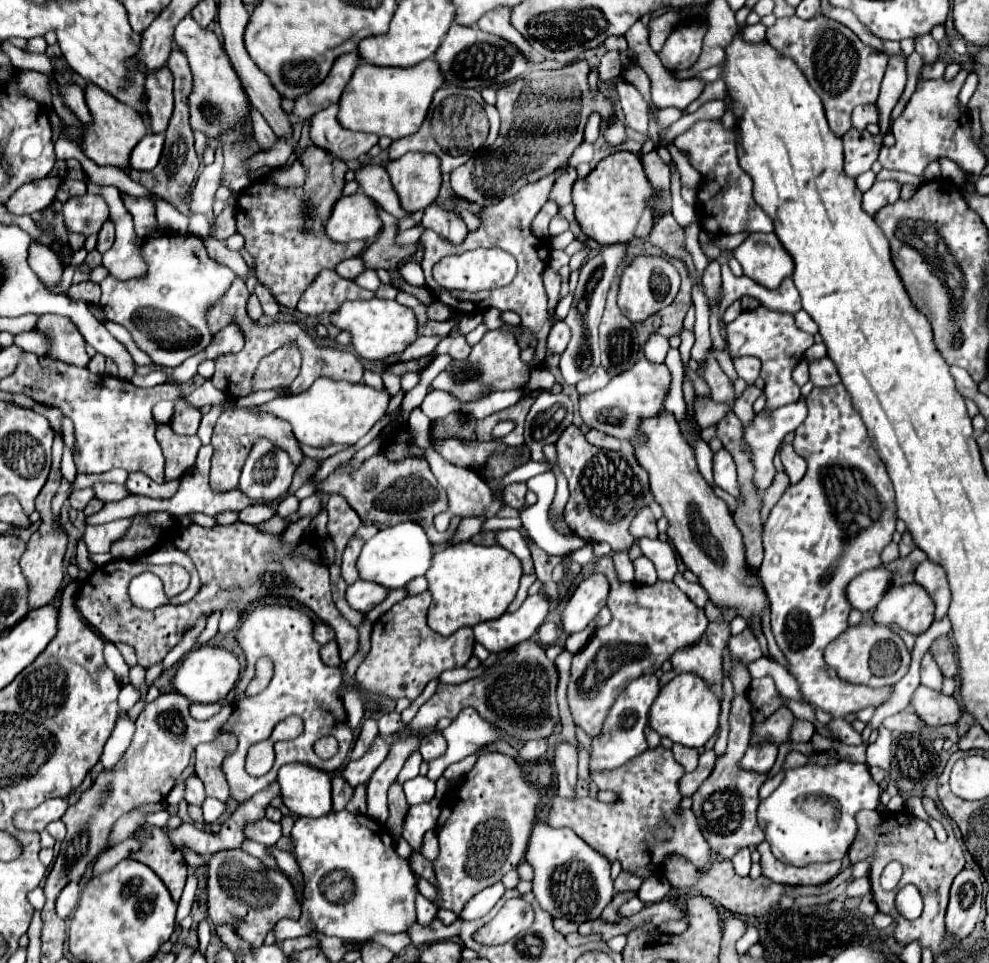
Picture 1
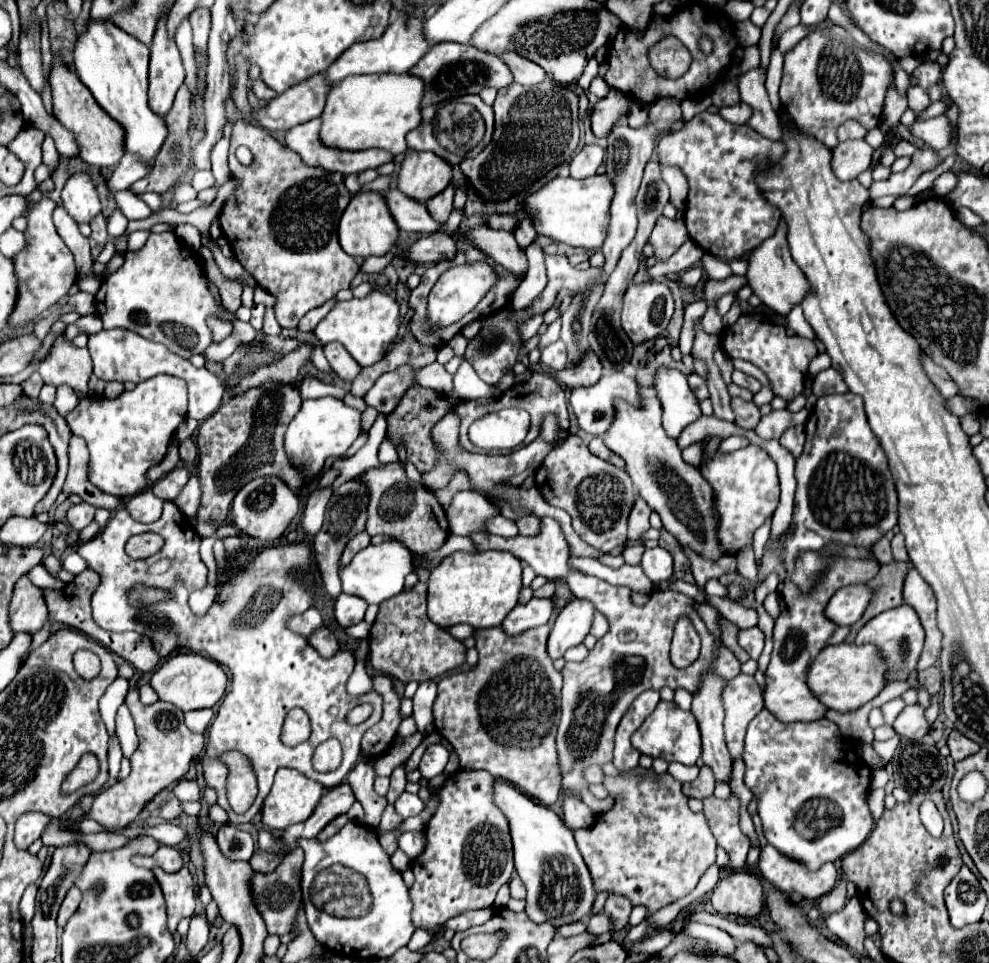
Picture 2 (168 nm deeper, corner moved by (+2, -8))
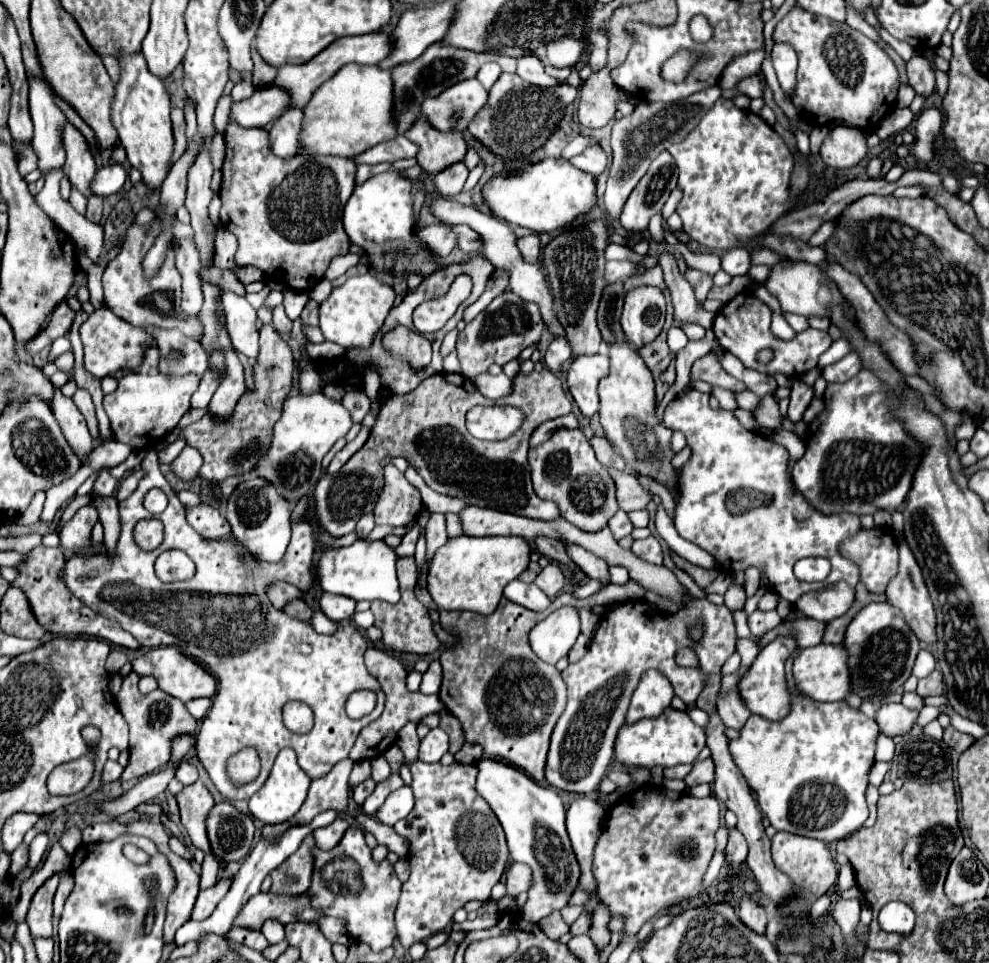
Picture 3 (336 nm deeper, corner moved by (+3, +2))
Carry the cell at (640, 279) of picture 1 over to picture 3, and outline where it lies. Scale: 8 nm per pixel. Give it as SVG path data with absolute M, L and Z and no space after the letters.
M640 285L626 293L622 311L622 329L636 347L656 339L662 331L666 315L666 297L660 287Z

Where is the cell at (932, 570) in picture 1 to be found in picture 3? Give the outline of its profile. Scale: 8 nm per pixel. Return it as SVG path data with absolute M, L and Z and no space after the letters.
M906 541L900 543L900 567L898 567L896 577L892 577L892 581L888 583L886 599L888 599L888 603L896 605L902 611L904 619L908 621L908 625L912 627L916 637L920 637L924 643L934 643L936 641L936 613L934 613L934 607L932 607L932 599L928 597L924 577L920 573L920 567L916 565L916 559L914 559L910 547L906 545Z

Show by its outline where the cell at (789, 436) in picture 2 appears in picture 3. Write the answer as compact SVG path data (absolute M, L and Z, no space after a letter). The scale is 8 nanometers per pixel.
M796 379L796 381L794 381L794 385L792 385L792 395L790 395L788 419L790 419L790 421L794 421L794 423L802 421L802 415L804 415L806 407L810 405L812 397L814 397L814 389L812 389L812 387L808 387L808 385L804 385L802 381L798 381L798 379Z

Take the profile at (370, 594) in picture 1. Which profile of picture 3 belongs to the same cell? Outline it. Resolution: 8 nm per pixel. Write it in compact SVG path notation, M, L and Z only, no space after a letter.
M324 593L320 599L320 607L324 615L336 623L350 619L356 611L356 603L348 601L348 597L336 597L334 593Z

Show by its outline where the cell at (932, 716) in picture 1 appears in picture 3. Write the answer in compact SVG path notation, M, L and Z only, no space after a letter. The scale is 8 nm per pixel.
M902 703L882 705L876 715L876 723L878 723L880 731L888 737L908 733L912 729L912 725L916 723L916 719L918 719L918 711L908 709Z

